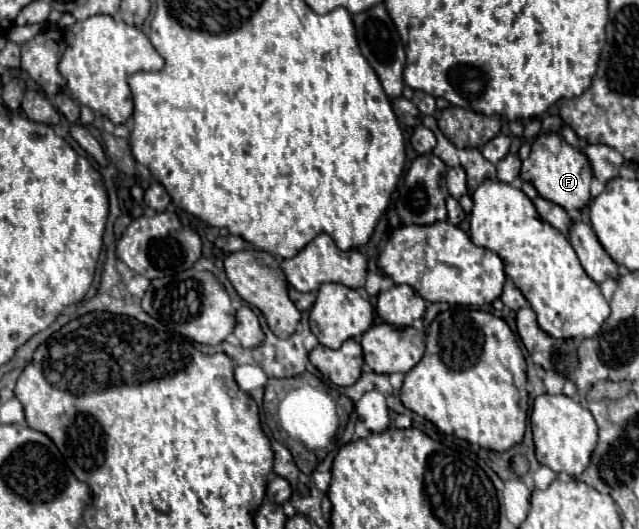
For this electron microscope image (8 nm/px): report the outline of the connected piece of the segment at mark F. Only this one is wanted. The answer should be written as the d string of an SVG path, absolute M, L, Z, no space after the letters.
M543 136L537 138L531 146L531 154L527 160L523 160L523 168L521 168L521 174L519 174L521 180L525 182L531 182L539 196L543 196L545 200L553 202L553 204L559 204L561 208L565 208L567 212L569 210L579 210L583 206L589 204L591 200L591 194L589 194L589 184L591 184L591 168L589 168L589 162L587 158L573 146L569 146L567 142L563 142L561 150L557 154L549 152L543 144Z

